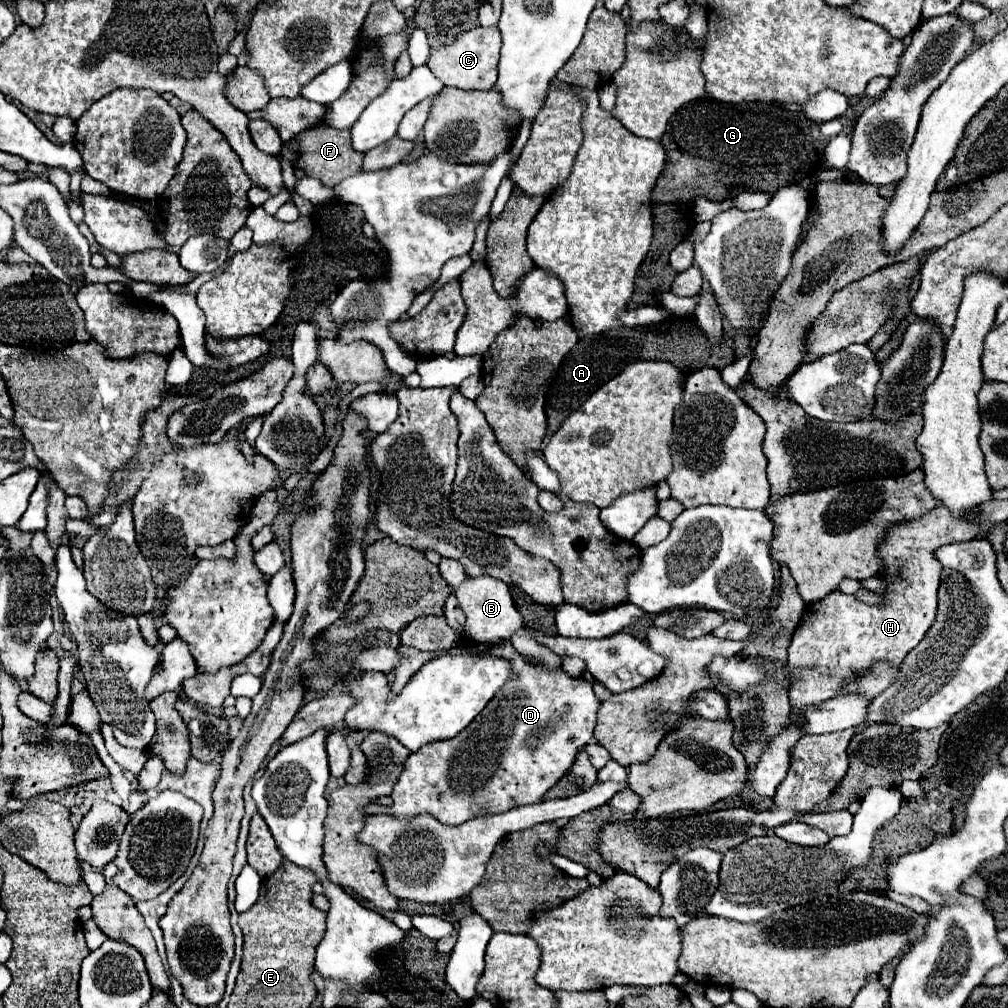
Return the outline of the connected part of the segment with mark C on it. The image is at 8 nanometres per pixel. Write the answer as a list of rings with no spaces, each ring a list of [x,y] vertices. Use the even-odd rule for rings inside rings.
[[[471,28],[469,32],[457,36],[451,46],[431,50],[431,58],[427,66],[431,72],[445,84],[461,90],[491,90],[497,80],[497,62],[499,62],[501,34],[497,28]]]

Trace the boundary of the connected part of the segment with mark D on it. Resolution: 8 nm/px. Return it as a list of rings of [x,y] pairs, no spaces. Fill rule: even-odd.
[[[509,640],[505,642],[499,642],[493,650],[499,652],[499,656],[503,658],[509,658],[513,662],[513,676],[509,676],[509,680],[497,690],[497,696],[487,704],[487,708],[481,712],[481,716],[477,716],[477,720],[473,720],[473,724],[469,724],[469,728],[465,728],[465,732],[457,734],[453,740],[443,740],[443,742],[433,742],[433,744],[427,744],[423,746],[419,752],[413,752],[405,764],[403,764],[403,772],[399,774],[395,786],[393,786],[393,792],[391,792],[391,798],[393,798],[393,806],[391,806],[391,814],[393,816],[399,816],[399,818],[405,818],[405,816],[415,816],[415,814],[421,814],[421,812],[429,812],[433,814],[439,822],[443,824],[451,824],[451,826],[457,826],[461,822],[467,822],[475,816],[487,816],[487,814],[499,814],[499,812],[507,812],[515,806],[523,806],[523,804],[533,804],[533,802],[539,802],[543,798],[543,794],[557,784],[557,780],[571,768],[577,752],[589,744],[589,740],[593,738],[593,728],[595,728],[595,720],[597,720],[597,710],[599,710],[599,704],[601,700],[597,700],[595,692],[593,692],[593,684],[583,678],[583,676],[571,676],[567,674],[561,666],[557,668],[541,668],[541,666],[535,666],[535,664],[529,664],[525,662],[517,652],[515,648],[511,646]]]

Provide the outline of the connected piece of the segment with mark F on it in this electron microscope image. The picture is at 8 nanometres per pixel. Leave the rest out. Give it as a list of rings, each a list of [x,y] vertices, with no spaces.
[[[319,124],[315,128],[309,128],[305,132],[301,132],[297,136],[297,152],[299,152],[299,160],[297,160],[297,168],[305,170],[307,176],[319,178],[325,186],[337,186],[343,178],[353,176],[357,172],[361,172],[361,164],[365,154],[353,150],[351,140],[349,140],[351,132],[349,130],[333,130],[327,124]]]

